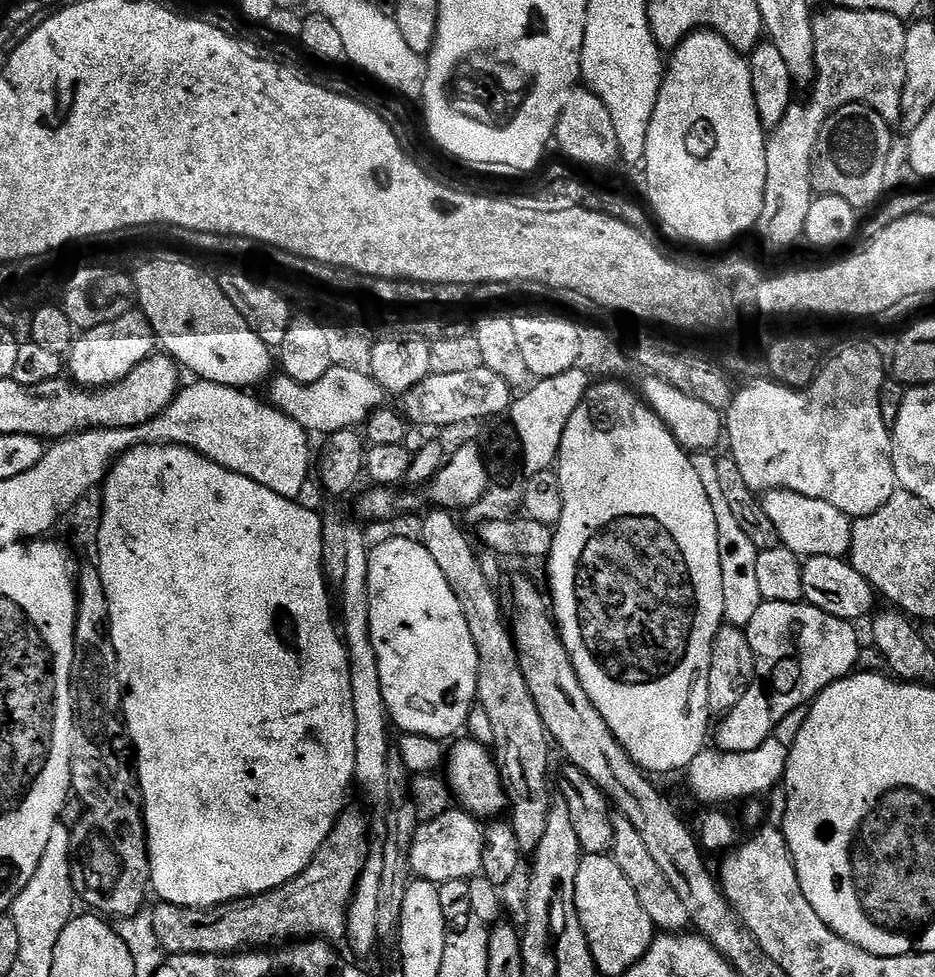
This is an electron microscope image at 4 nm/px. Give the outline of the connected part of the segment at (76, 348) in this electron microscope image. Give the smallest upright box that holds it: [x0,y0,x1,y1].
[66,310,157,390]

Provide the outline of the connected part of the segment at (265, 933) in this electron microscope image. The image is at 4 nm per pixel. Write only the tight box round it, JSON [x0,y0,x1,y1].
[152,807,370,956]

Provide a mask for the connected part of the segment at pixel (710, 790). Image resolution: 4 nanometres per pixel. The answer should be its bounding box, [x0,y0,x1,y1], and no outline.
[687,739,788,806]

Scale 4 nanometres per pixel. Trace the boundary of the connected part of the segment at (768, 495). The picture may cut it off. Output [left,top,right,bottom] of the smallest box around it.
[762,490,853,558]

